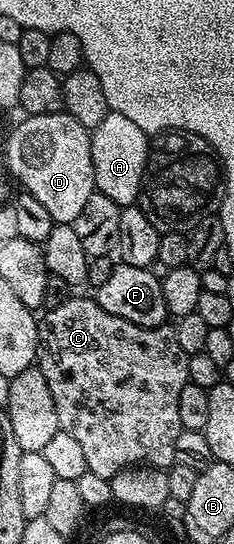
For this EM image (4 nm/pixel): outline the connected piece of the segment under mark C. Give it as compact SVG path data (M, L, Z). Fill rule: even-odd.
M73 295L64 300L62 306L47 309L38 320L38 342L36 343L35 367L42 370L42 378L46 378L46 386L50 386L50 395L54 397L54 410L58 410L60 431L72 435L81 446L82 454L86 458L89 472L98 474L98 478L111 480L114 474L123 468L133 466L147 466L150 468L163 468L167 470L176 463L174 458L174 442L181 432L178 418L178 397L182 394L182 386L188 382L188 357L184 355L182 346L178 346L178 338L174 338L174 330L167 323L157 328L143 328L134 326L134 322L126 322L126 318L118 318L118 314L106 314L102 306L98 306L95 299Z

